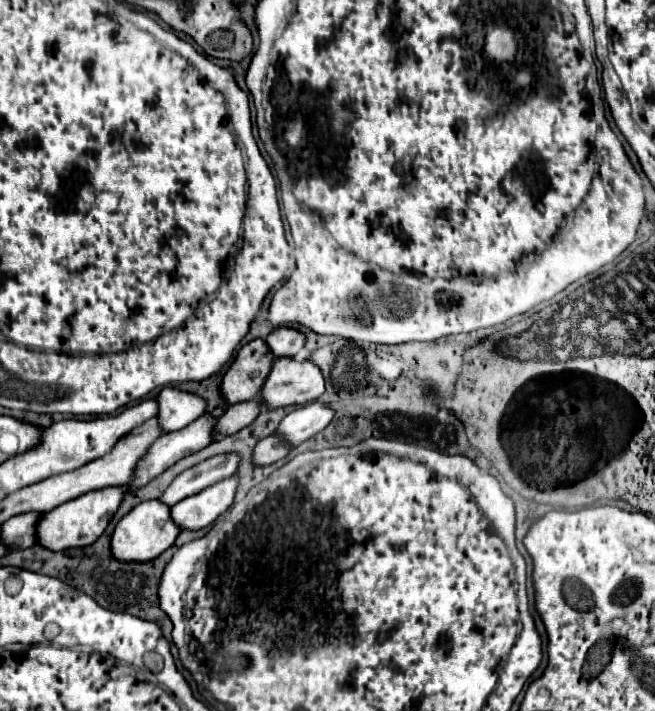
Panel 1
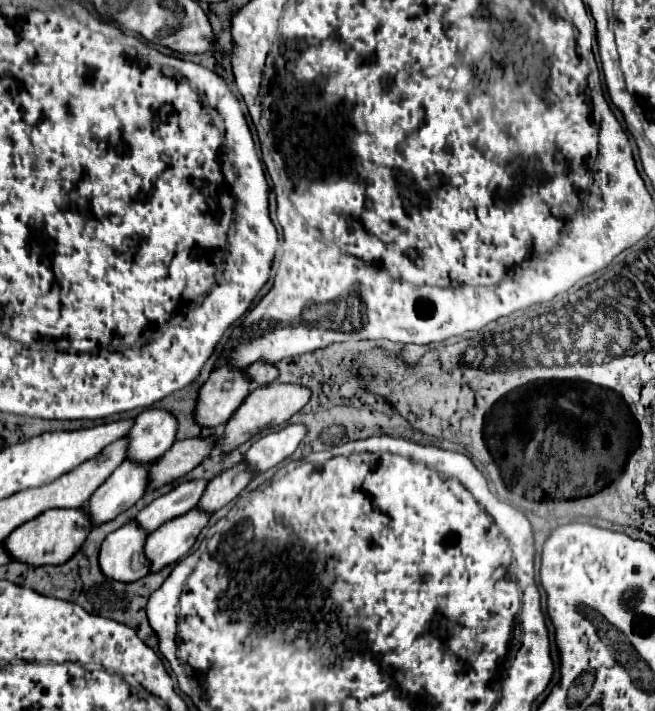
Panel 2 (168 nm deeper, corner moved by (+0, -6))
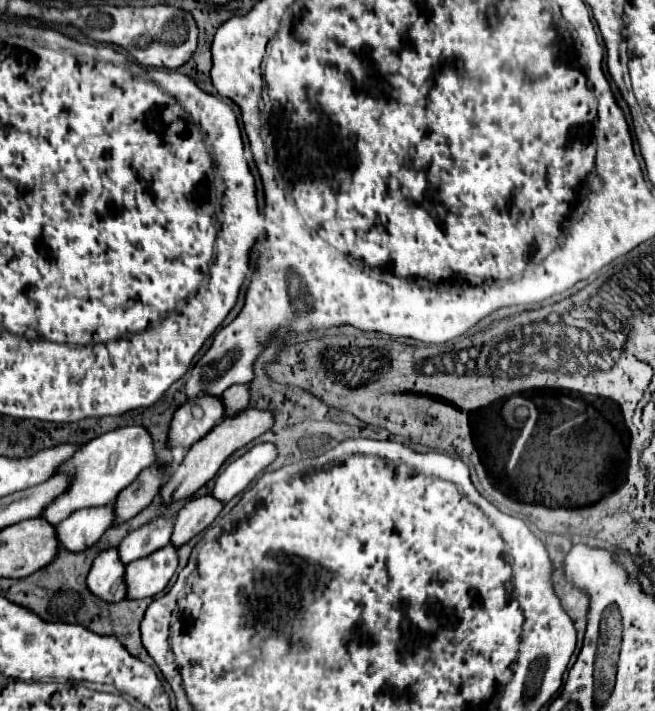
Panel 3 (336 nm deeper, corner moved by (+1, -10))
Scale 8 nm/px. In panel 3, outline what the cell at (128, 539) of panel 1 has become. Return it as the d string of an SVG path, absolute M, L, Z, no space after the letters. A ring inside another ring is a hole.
M103 550L89 574L87 574L87 588L91 594L95 594L103 602L119 602L125 598L125 586L123 586L123 562L119 562L117 550Z

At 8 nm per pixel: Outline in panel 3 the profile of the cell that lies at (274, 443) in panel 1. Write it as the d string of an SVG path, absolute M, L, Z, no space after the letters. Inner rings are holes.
M209 494L187 500L187 504L179 510L179 516L171 534L171 544L175 548L181 548L183 544L187 544L193 536L203 532L219 516L221 510L223 510L223 504Z

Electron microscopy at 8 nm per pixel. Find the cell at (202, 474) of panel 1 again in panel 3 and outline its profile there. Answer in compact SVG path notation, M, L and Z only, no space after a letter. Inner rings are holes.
M157 518L149 524L145 524L143 528L139 528L137 532L131 532L123 542L121 546L117 548L119 552L119 560L123 564L129 564L133 560L139 560L139 558L145 558L147 554L153 554L157 552L159 548L165 548L169 544L169 538L171 538L171 520L167 518Z

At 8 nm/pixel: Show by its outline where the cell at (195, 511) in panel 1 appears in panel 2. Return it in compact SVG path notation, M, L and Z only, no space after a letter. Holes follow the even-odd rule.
M194 508L188 514L164 522L146 540L146 556L152 562L152 572L180 560L196 542L200 530L210 522L212 512Z

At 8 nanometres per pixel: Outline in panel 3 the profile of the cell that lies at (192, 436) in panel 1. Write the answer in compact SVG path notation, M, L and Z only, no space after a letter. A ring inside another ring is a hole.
M113 504L99 506L93 510L77 510L67 520L55 526L57 540L65 550L73 554L83 552L99 542L103 530L113 524L113 518Z

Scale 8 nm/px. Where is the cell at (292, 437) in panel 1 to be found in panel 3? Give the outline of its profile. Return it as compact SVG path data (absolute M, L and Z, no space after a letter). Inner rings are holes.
M255 444L251 450L247 450L243 456L235 458L225 470L217 474L215 488L211 490L211 496L219 502L229 502L233 496L243 492L249 482L273 460L277 458L277 450L273 444Z

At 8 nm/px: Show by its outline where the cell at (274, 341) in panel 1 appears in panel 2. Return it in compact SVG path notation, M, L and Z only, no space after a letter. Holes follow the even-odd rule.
M258 360L258 362L254 362L254 364L250 364L250 366L246 368L246 374L252 378L252 382L254 382L256 386L262 386L262 384L274 382L280 372L278 372L278 368L276 368L274 364Z

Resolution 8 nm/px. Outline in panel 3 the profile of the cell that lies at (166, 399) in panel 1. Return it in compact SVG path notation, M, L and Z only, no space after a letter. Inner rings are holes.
M125 426L111 430L103 436L97 436L87 444L83 444L67 462L63 462L63 466L57 468L55 474L67 474L71 482L69 488L43 510L41 518L57 526L61 520L65 520L67 516L71 516L81 508L105 506L111 500L115 500L117 494L123 488L127 488L139 476L139 472L151 466L153 462L155 462L153 440L143 426Z

